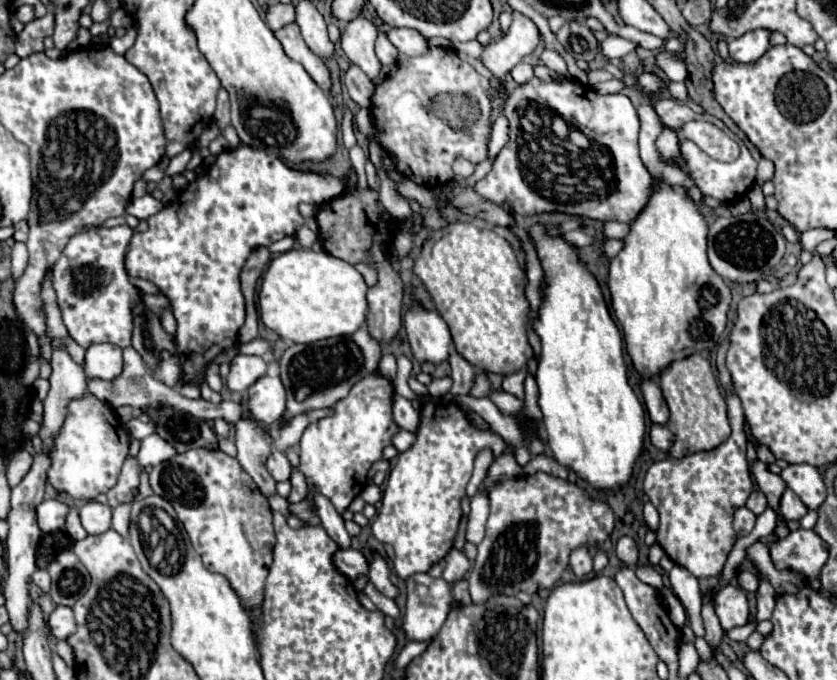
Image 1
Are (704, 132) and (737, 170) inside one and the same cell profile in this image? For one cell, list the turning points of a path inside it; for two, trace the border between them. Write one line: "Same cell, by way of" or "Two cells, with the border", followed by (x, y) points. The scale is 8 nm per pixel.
Two cells, with the border (679, 144), (685, 143), (687, 140), (693, 141), (710, 157), (721, 162), (732, 162), (740, 156), (740, 146), (730, 136)

